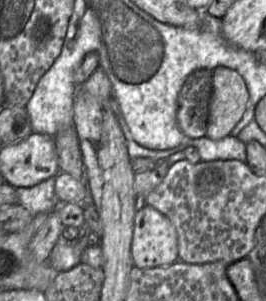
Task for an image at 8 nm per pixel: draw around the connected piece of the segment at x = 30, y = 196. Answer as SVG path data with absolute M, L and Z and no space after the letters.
M52 176L32 187L16 188L18 204L34 216L58 209L60 200L55 194L55 180L56 176Z

